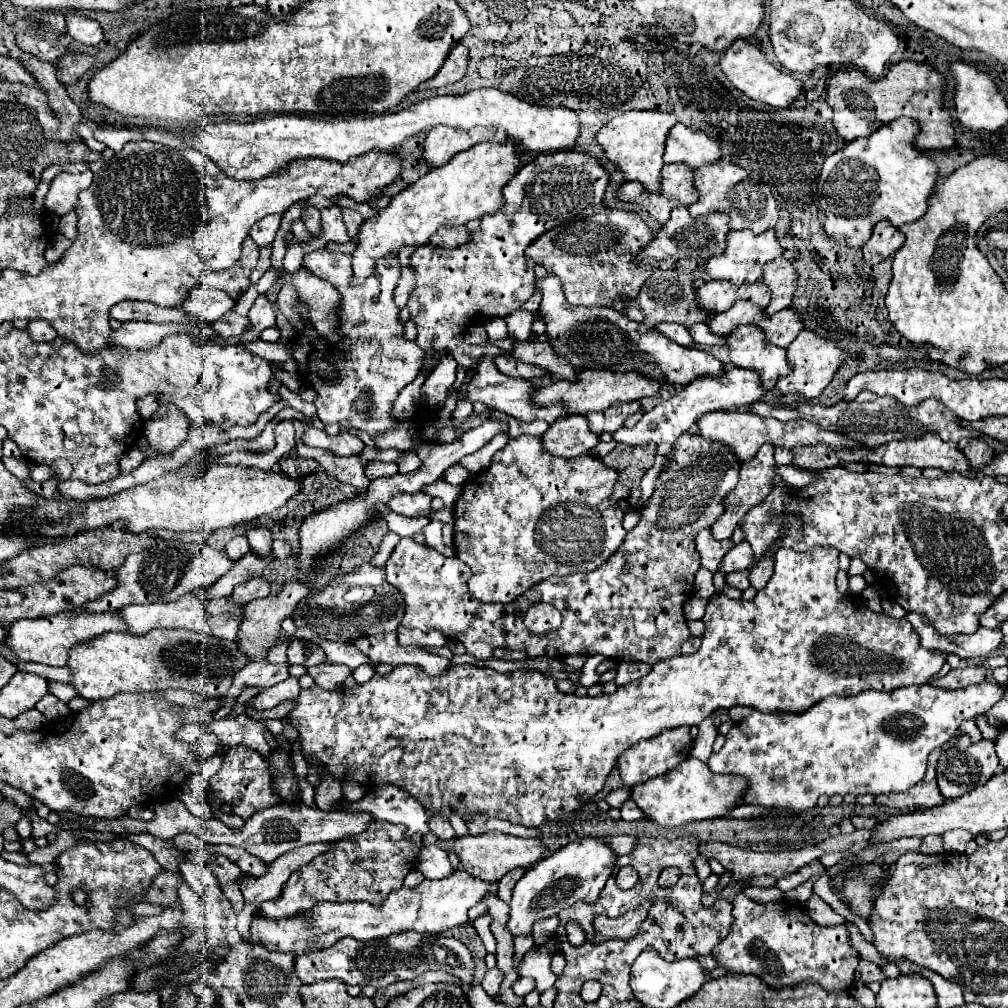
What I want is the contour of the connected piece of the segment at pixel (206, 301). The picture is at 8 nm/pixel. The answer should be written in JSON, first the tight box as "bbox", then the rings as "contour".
{"bbox":[182,284,236,322],"contour":[[[200,284],[190,292],[186,302],[182,304],[182,310],[200,320],[216,322],[226,312],[230,312],[234,306],[236,302],[224,290],[216,290],[208,284]]]}

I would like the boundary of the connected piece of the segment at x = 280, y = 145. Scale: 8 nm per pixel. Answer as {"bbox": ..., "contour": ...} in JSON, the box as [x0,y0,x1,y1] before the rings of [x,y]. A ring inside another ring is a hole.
{"bbox":[172,88,580,180],"contour":[[[498,88],[472,90],[462,96],[436,96],[396,114],[380,114],[368,118],[350,118],[350,120],[318,120],[308,116],[278,114],[254,122],[216,122],[194,128],[174,128],[172,132],[180,134],[188,148],[198,150],[202,156],[208,156],[214,164],[220,166],[224,174],[236,180],[260,180],[272,172],[284,170],[292,160],[298,158],[330,158],[336,162],[348,162],[352,156],[360,156],[370,150],[396,150],[404,140],[416,136],[422,130],[430,130],[438,124],[452,128],[502,128],[508,138],[520,140],[526,150],[532,152],[554,152],[568,150],[576,146],[580,136],[580,120],[576,112],[556,106],[544,108],[528,104],[508,92]]]}

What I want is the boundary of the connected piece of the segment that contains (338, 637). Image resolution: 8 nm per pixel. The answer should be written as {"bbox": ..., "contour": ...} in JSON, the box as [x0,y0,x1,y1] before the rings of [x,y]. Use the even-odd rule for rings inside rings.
{"bbox":[292,564,404,642],"contour":[[[362,564],[350,574],[336,576],[318,594],[306,596],[292,612],[292,620],[298,628],[308,626],[322,638],[336,642],[352,642],[362,636],[396,632],[400,616],[404,616],[404,600],[400,600],[400,592],[388,584],[384,568],[372,568],[372,564]]]}

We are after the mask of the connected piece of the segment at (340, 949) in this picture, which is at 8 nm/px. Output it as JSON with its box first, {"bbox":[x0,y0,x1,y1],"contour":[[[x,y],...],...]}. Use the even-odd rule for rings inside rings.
{"bbox":[294,932,474,988],"contour":[[[398,932],[396,936],[376,938],[370,942],[360,942],[354,938],[342,938],[334,946],[324,950],[314,950],[296,956],[294,974],[304,984],[314,984],[320,980],[342,980],[344,984],[386,988],[398,980],[412,980],[426,970],[444,970],[462,980],[464,986],[472,984],[474,962],[470,950],[456,938],[446,938],[442,934],[422,934],[422,932]]]}

